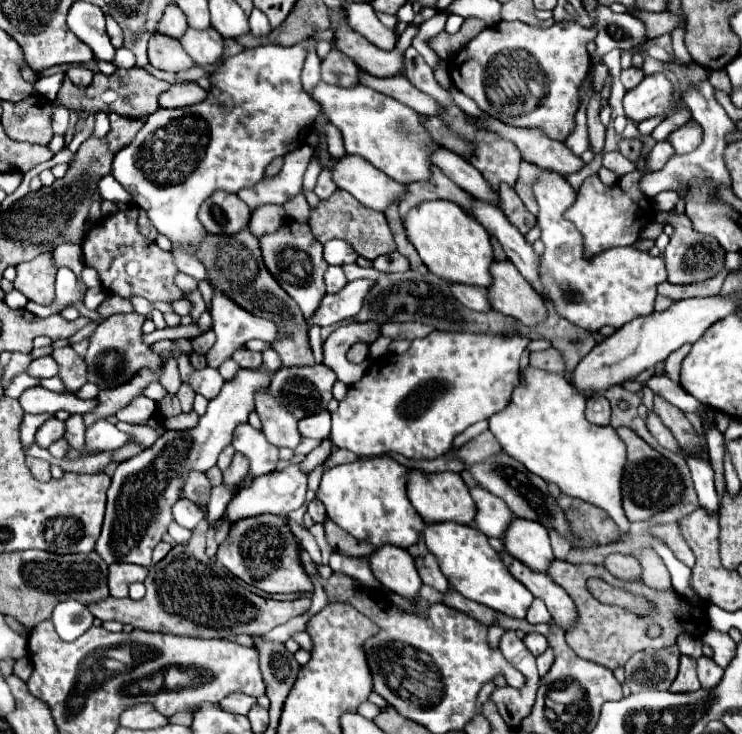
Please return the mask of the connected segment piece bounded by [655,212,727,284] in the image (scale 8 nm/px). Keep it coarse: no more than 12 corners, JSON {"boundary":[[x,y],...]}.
{"boundary":[[657,212],[675,232],[663,254],[671,284],[711,280],[725,250],[685,214]]}

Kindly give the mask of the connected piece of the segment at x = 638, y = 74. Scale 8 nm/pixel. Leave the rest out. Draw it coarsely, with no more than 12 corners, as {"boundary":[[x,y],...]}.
{"boundary":[[627,68],[625,74],[626,90],[635,88],[641,78],[645,78],[643,70]]}

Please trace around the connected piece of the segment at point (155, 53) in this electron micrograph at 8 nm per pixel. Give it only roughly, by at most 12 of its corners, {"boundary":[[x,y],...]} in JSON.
{"boundary":[[163,34],[149,40],[149,62],[173,74],[193,68],[181,42]]}

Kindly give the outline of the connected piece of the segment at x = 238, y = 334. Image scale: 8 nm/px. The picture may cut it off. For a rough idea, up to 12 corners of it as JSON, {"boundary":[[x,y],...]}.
{"boundary":[[215,284],[209,314],[217,342],[211,368],[251,338],[273,342],[277,326],[243,310]]}

